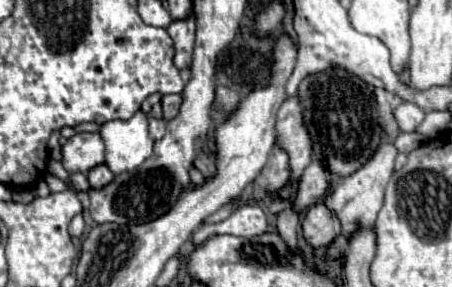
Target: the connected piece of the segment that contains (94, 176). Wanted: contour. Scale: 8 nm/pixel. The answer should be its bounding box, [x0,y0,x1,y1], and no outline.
[88,164,114,190]

